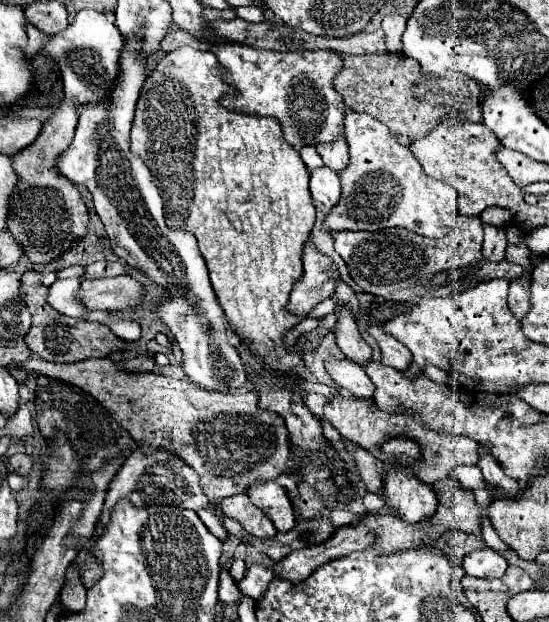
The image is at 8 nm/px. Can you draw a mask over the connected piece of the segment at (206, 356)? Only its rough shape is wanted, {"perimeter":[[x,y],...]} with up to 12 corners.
{"perimeter":[[124,37],[108,99],[58,155],[114,253],[144,271],[206,391],[244,387],[196,237],[166,225],[128,135],[146,75]]}

